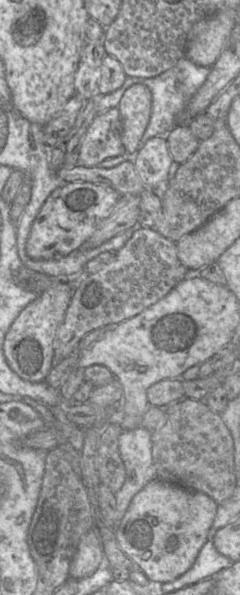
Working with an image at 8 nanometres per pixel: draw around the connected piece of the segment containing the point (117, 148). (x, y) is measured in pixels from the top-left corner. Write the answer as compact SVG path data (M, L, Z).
M117 107L97 114L79 145L78 166L94 167L106 159L126 154L122 143L122 116Z

